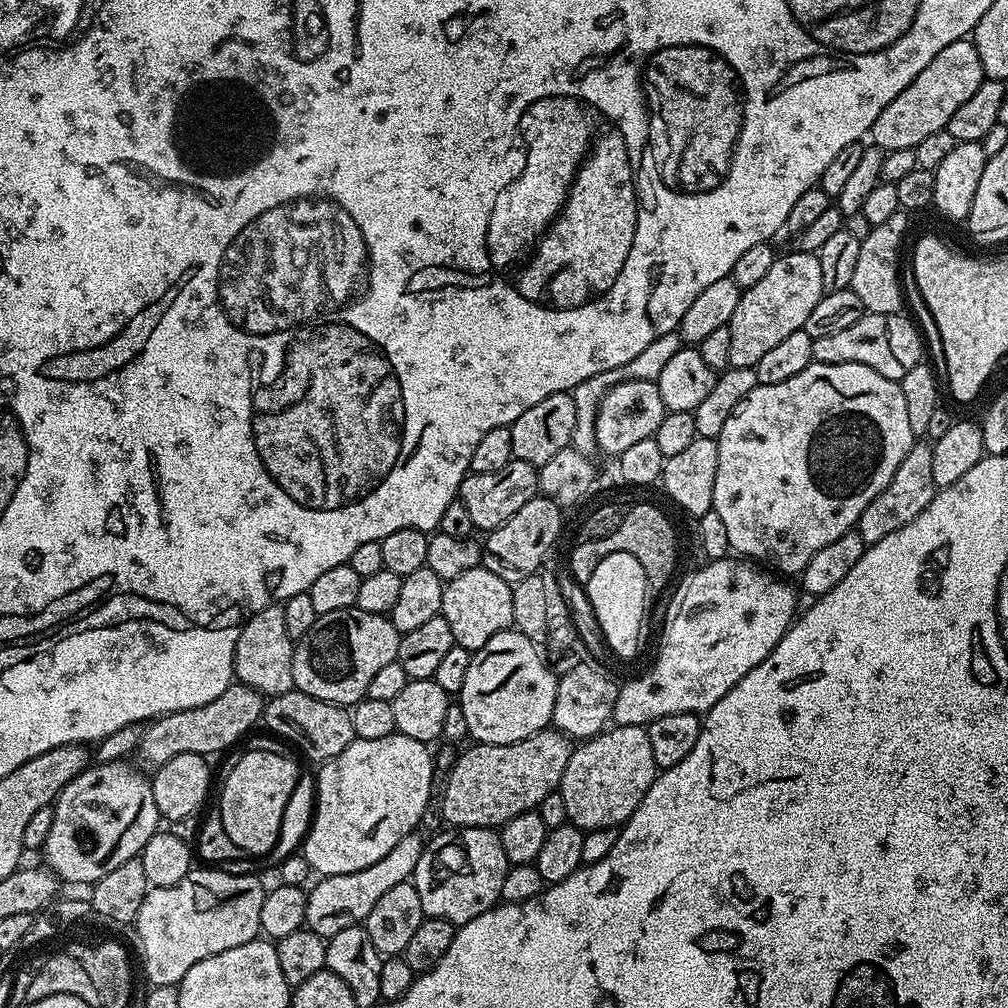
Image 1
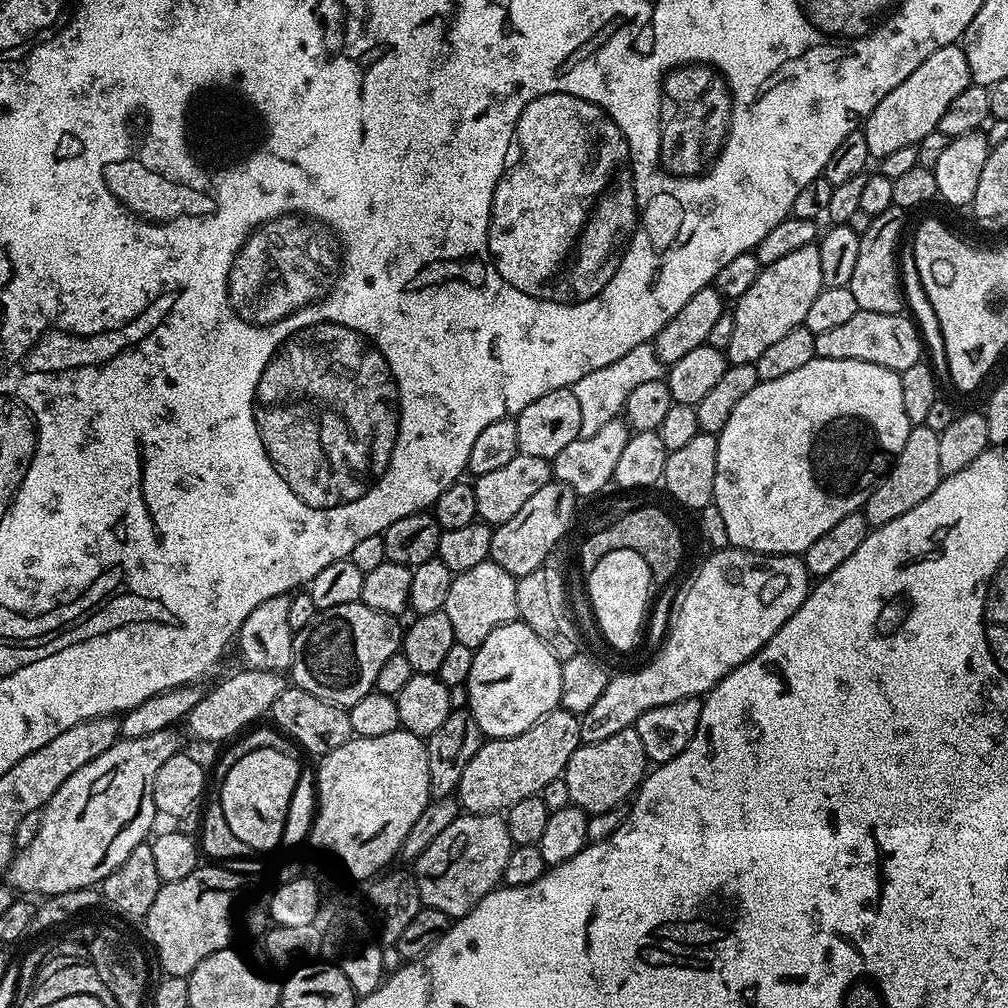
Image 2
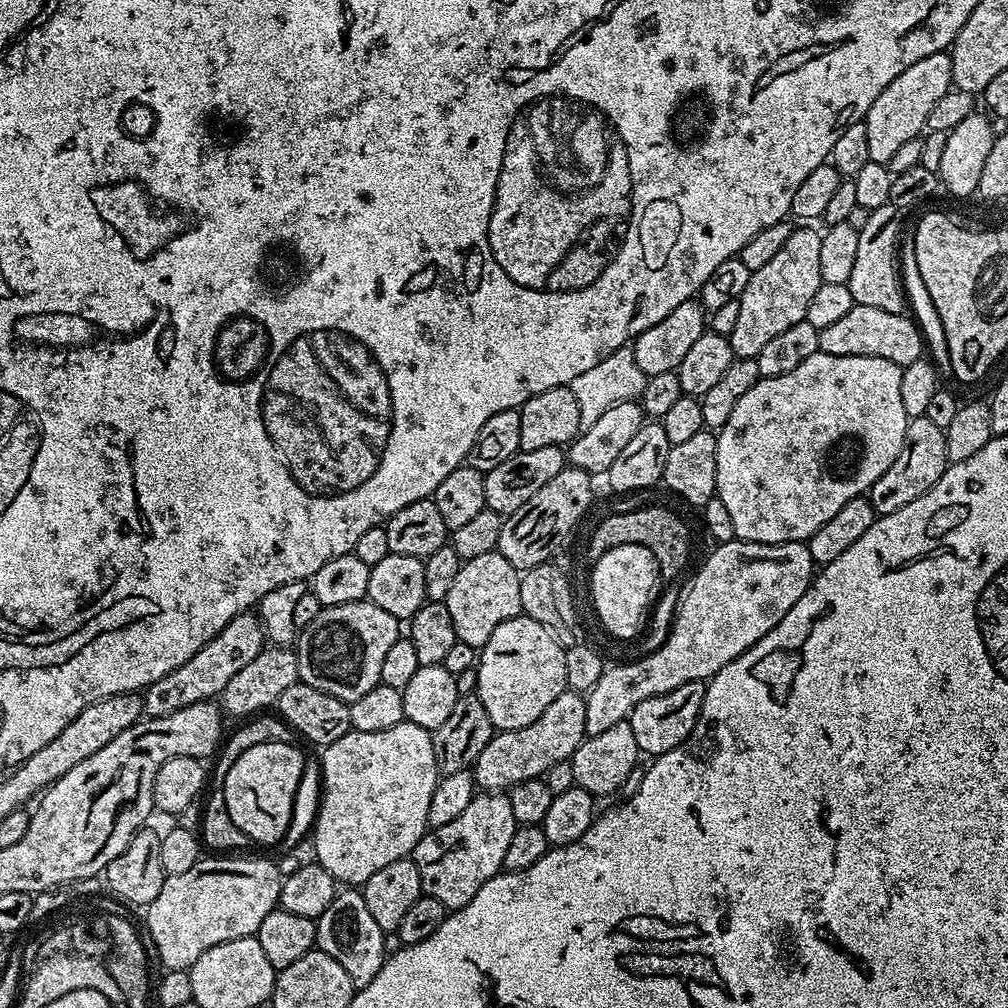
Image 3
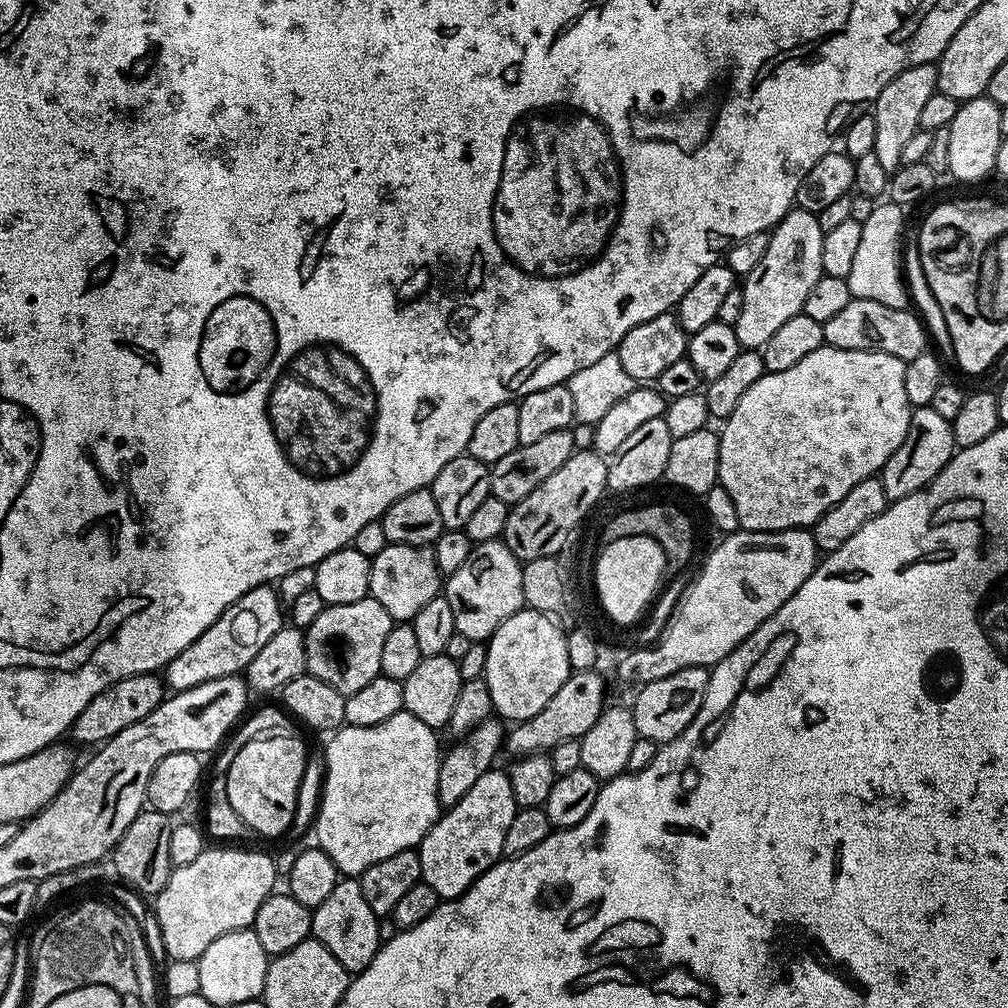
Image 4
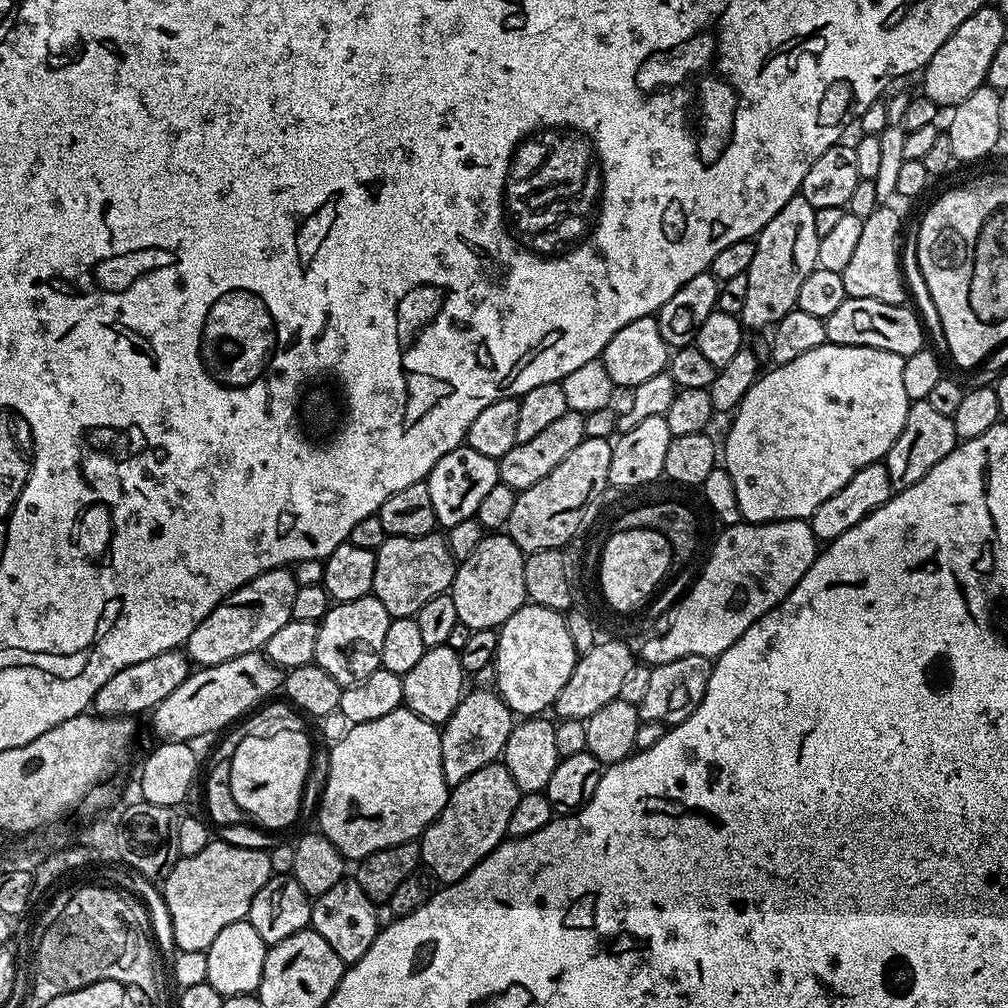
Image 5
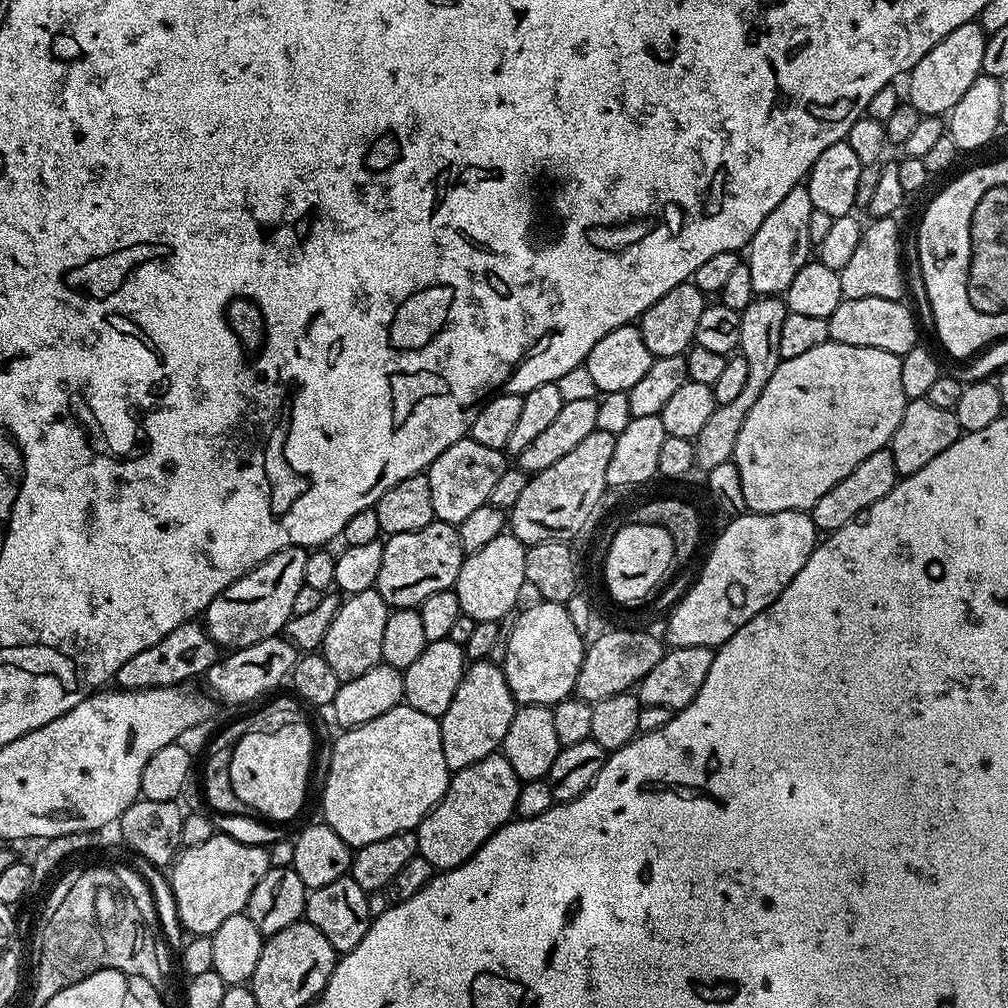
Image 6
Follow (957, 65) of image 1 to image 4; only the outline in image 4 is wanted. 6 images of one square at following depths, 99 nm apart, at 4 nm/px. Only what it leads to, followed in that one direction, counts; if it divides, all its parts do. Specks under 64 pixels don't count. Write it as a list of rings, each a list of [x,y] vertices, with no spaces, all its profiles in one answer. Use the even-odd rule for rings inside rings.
[[[931,63],[922,66],[910,66],[910,70],[902,70],[902,74],[898,74],[898,78],[891,80],[882,90],[882,94],[878,94],[870,112],[874,118],[875,127],[872,152],[878,158],[882,170],[891,174],[900,167],[902,149],[906,146],[906,141],[914,138],[914,134],[920,128],[919,112],[935,91],[936,65]]]

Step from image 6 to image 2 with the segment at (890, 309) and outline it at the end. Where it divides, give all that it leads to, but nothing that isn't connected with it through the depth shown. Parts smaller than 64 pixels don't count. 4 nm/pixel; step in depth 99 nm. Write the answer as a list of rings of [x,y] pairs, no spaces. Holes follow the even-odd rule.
[[[859,311],[845,324],[818,334],[814,350],[816,355],[822,358],[874,362],[874,366],[886,366],[902,373],[910,370],[910,366],[921,363],[922,337],[915,323],[907,315]]]

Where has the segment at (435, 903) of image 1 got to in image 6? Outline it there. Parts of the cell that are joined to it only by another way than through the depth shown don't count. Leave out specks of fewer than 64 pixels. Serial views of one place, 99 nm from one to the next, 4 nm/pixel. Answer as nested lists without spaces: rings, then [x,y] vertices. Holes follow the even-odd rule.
[[[493,754],[465,768],[455,769],[451,773],[444,797],[425,814],[420,825],[414,829],[418,838],[419,856],[426,858],[426,862],[430,862],[436,870],[457,868],[467,862],[486,842],[486,838],[493,836],[503,824],[513,819],[521,783],[514,774],[514,766],[510,766],[510,762],[506,762],[502,754]]]

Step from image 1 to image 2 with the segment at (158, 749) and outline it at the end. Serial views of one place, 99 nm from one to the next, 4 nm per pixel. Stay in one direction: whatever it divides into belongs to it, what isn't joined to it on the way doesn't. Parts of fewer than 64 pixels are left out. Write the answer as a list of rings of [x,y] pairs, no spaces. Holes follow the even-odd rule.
[[[247,666],[241,669],[241,672],[226,677],[221,684],[214,685],[209,692],[205,691],[200,697],[198,706],[190,710],[186,727],[194,739],[205,740],[208,744],[223,745],[239,737],[249,726],[255,725],[259,721],[256,719],[263,712],[264,715],[271,713],[274,698],[278,698],[278,694],[282,694],[282,690],[286,687],[285,677],[270,670],[254,670]]]

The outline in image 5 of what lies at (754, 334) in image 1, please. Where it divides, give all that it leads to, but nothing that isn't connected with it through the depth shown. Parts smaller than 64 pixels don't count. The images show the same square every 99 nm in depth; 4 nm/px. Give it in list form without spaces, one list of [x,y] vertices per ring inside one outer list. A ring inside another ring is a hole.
[[[797,194],[766,222],[766,226],[755,237],[753,261],[746,273],[746,306],[740,311],[740,323],[745,329],[771,329],[786,314],[790,314],[798,302],[798,290],[802,282],[818,266],[818,242],[821,236],[814,227],[816,209],[806,202],[806,198]]]

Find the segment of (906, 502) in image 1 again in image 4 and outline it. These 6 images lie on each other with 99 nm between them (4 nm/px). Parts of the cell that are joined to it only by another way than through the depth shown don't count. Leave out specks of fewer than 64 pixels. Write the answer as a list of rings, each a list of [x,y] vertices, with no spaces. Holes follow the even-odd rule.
[[[931,406],[913,408],[906,438],[902,438],[902,446],[898,446],[894,454],[890,454],[890,458],[878,473],[882,490],[886,490],[888,501],[901,500],[922,490],[948,465],[956,451],[952,422],[940,417]]]

